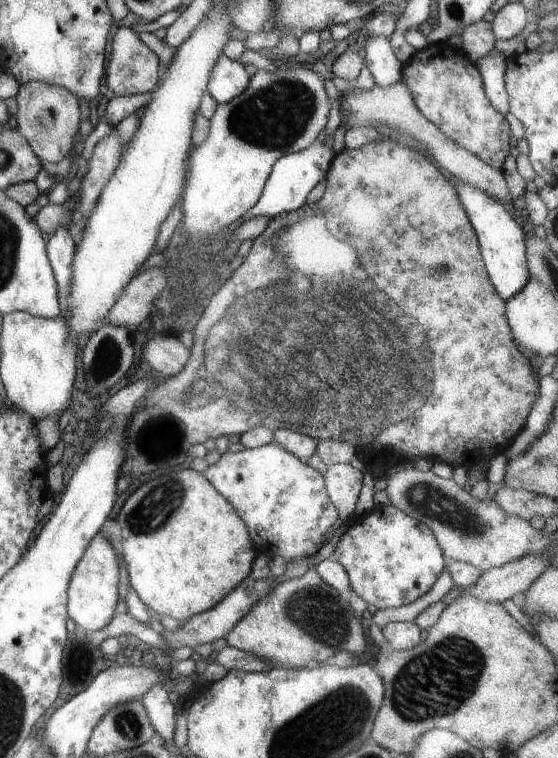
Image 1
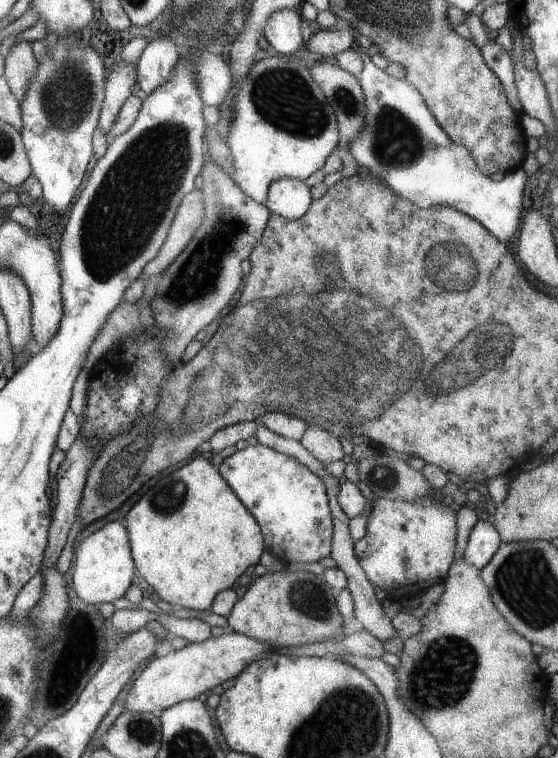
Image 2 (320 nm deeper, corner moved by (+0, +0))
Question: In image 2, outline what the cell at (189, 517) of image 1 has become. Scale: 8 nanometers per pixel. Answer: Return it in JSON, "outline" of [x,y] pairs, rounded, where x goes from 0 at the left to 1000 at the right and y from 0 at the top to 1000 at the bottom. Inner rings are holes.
{"outline":[[[358,602],[285,631],[235,668],[222,683],[240,748],[263,768],[267,782],[312,802],[371,805],[382,788],[414,776],[443,747],[462,748],[464,734],[475,726],[462,689],[405,640],[389,617]]]}

